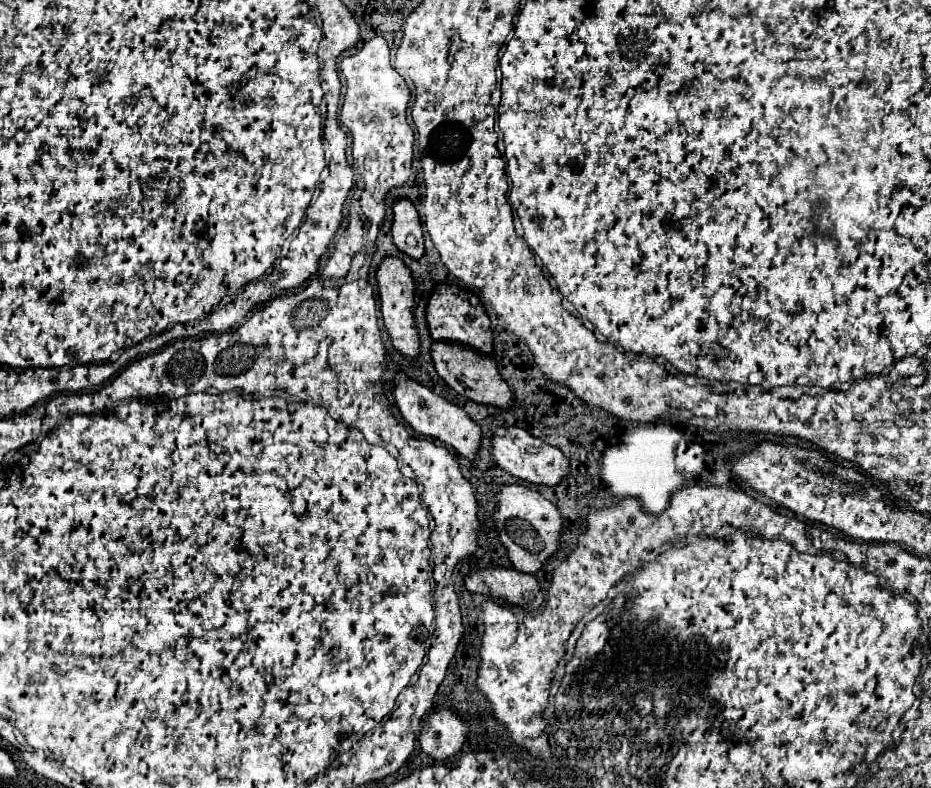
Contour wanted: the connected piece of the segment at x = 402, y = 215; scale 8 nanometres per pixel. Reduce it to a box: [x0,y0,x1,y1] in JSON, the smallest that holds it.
[392,200,424,260]

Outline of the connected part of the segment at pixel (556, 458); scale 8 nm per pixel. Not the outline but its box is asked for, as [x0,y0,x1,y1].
[492,426,570,486]

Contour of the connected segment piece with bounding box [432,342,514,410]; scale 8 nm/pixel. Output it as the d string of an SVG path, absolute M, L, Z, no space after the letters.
M434 342L432 344L432 360L436 366L436 372L446 380L446 384L456 390L460 396L476 402L476 404L490 404L502 410L508 410L514 404L514 392L506 384L506 380L500 376L498 366L492 356L480 356L478 352L462 346L450 346L448 342Z

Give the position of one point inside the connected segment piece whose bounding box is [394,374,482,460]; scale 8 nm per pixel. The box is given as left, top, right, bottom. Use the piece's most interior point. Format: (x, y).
(428, 414)

